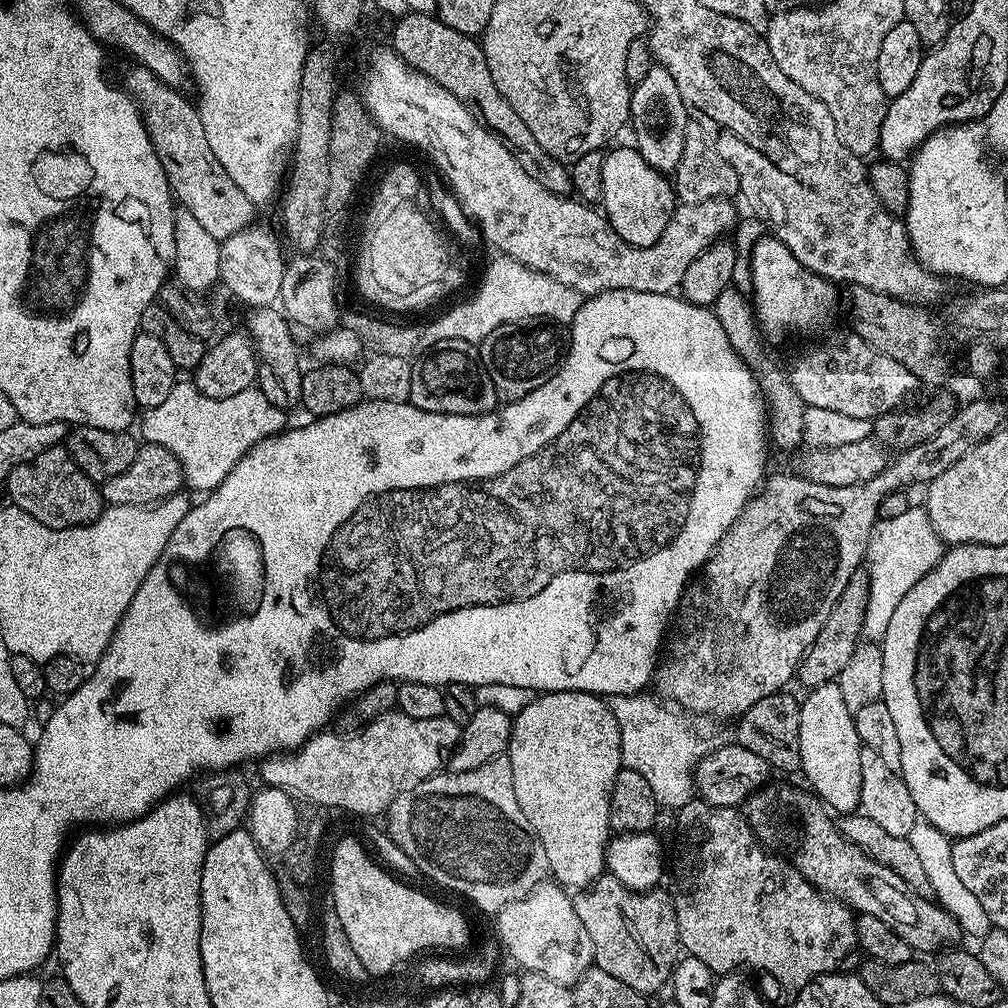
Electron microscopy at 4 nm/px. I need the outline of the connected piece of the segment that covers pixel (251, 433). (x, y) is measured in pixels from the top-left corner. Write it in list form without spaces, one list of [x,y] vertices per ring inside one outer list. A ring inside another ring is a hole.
[[[177,381],[160,406],[143,411],[139,435],[147,444],[160,445],[176,458],[210,460],[218,464],[218,476],[226,477],[246,453],[261,441],[282,432],[287,413],[274,407],[259,387],[247,388],[229,398],[214,399],[201,394],[191,381]]]

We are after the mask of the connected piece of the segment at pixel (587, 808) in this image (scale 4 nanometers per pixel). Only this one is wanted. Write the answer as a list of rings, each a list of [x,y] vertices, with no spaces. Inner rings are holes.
[[[546,692],[537,695],[527,704],[512,721],[512,736],[508,740],[506,753],[510,762],[510,770],[514,774],[514,798],[518,798],[518,806],[522,806],[522,814],[526,814],[526,822],[542,842],[542,850],[546,850],[546,862],[551,879],[568,890],[587,888],[595,880],[601,879],[605,871],[605,849],[610,841],[610,794],[614,790],[614,778],[621,770],[620,762],[620,731],[614,714],[601,697],[591,692]]]

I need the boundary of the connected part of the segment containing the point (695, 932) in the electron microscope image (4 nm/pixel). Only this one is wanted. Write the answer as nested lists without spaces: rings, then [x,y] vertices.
[[[693,798],[686,806],[682,806],[675,813],[676,823],[674,837],[676,836],[676,877],[672,880],[670,895],[672,905],[676,911],[676,921],[678,922],[678,934],[680,935],[681,949],[687,955],[698,958],[698,962],[706,962],[706,966],[713,974],[732,974],[743,964],[749,964],[752,968],[757,968],[760,972],[769,972],[789,994],[801,992],[817,976],[822,976],[830,972],[837,971],[840,964],[848,955],[858,948],[860,939],[856,933],[856,916],[853,909],[844,904],[841,900],[834,900],[831,896],[823,893],[820,889],[813,886],[801,874],[795,863],[779,860],[772,852],[767,852],[762,845],[756,841],[756,832],[748,825],[746,817],[736,808],[726,806],[714,806],[710,802],[699,798]]]

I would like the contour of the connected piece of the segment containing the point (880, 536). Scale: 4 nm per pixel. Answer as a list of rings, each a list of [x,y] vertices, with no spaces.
[[[910,506],[892,519],[877,519],[872,527],[866,553],[866,599],[862,605],[862,632],[869,641],[876,642],[884,637],[890,617],[898,610],[898,602],[906,598],[910,586],[917,584],[936,565],[937,557],[924,553],[932,540],[932,525],[920,506]]]

